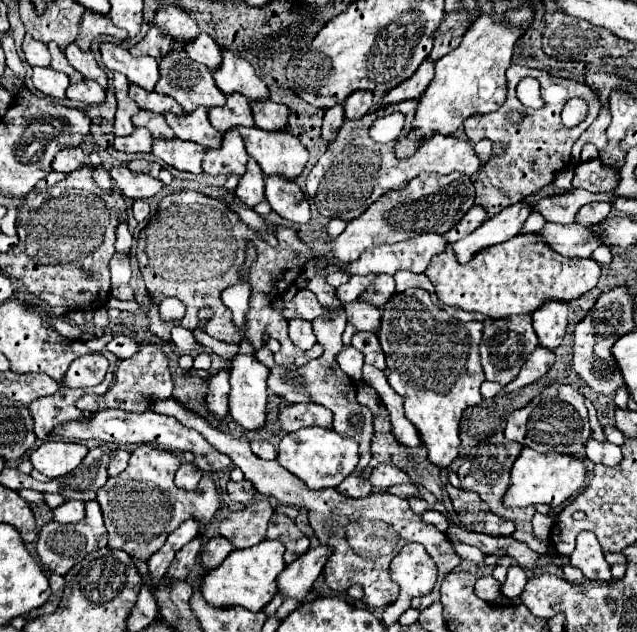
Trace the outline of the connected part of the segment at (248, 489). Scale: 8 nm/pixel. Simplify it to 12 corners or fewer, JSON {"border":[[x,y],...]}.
{"border":[[229,480],[227,492],[233,502],[249,504],[257,490],[249,480]]}

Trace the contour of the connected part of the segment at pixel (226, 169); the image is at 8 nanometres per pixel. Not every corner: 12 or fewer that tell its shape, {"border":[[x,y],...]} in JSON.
{"border":[[237,130],[217,152],[205,152],[205,172],[243,176],[245,142]]}

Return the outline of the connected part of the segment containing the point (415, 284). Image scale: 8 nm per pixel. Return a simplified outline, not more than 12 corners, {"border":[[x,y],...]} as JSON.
{"border":[[397,272],[395,290],[423,288],[435,300],[435,288],[425,274]]}

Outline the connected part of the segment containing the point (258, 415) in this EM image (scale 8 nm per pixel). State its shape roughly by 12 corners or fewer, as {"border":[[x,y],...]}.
{"border":[[243,340],[231,370],[231,418],[267,422],[267,368]]}

